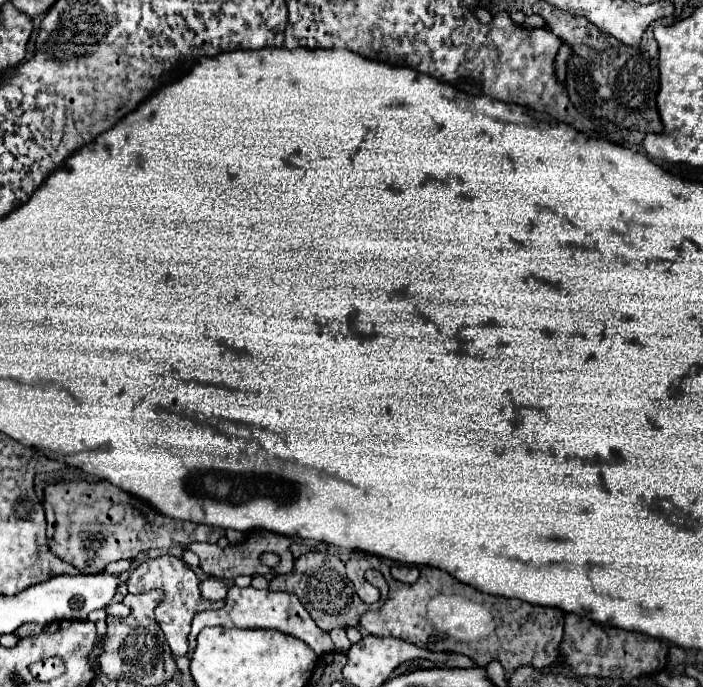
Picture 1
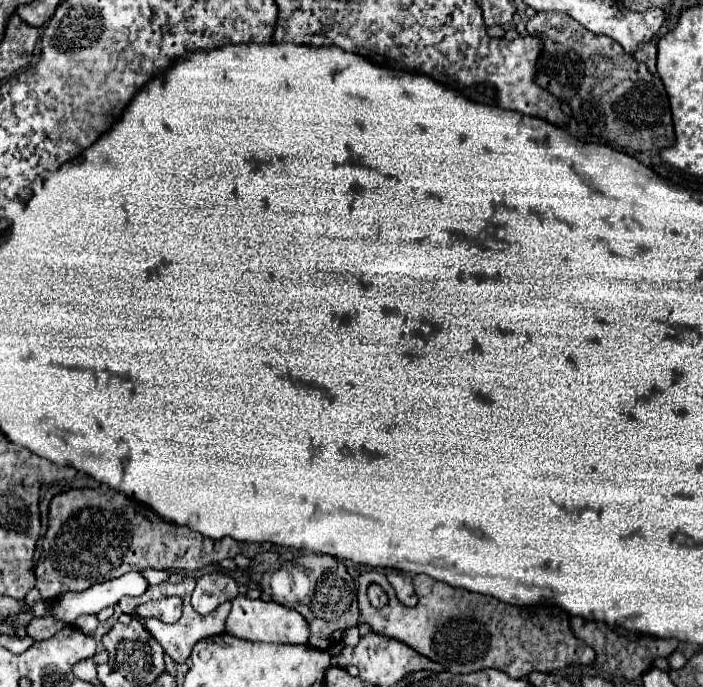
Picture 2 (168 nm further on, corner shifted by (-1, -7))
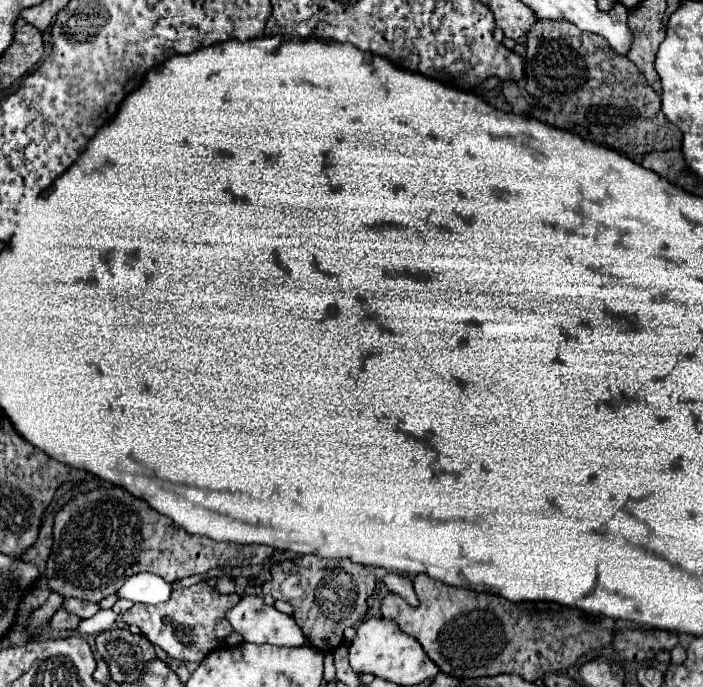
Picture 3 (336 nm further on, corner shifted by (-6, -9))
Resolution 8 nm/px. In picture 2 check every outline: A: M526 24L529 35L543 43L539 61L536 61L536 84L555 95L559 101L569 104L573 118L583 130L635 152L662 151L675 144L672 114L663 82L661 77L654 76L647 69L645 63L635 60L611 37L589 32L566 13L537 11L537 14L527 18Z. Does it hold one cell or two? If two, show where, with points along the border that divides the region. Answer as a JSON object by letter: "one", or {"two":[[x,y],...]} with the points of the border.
{"A":"one"}

